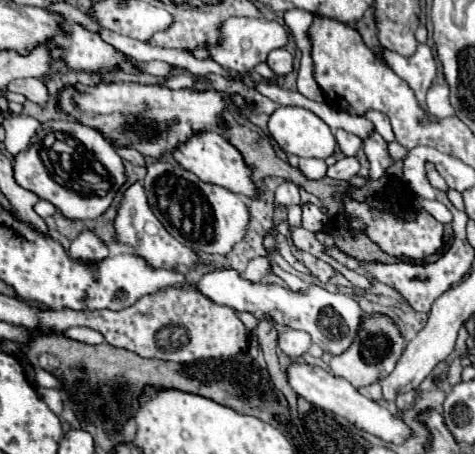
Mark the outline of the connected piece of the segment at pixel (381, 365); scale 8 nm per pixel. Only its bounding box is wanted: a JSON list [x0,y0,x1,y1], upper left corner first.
[330,315,406,389]

